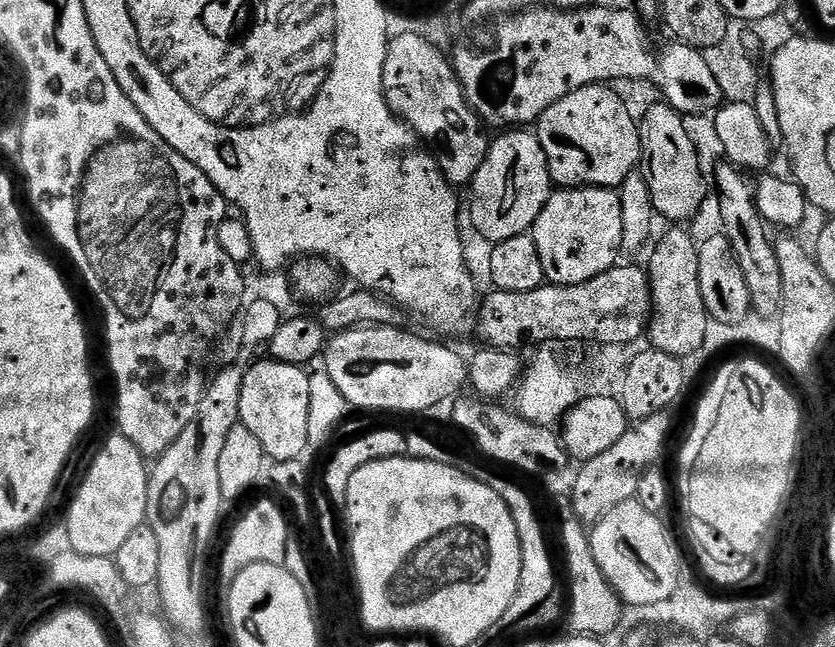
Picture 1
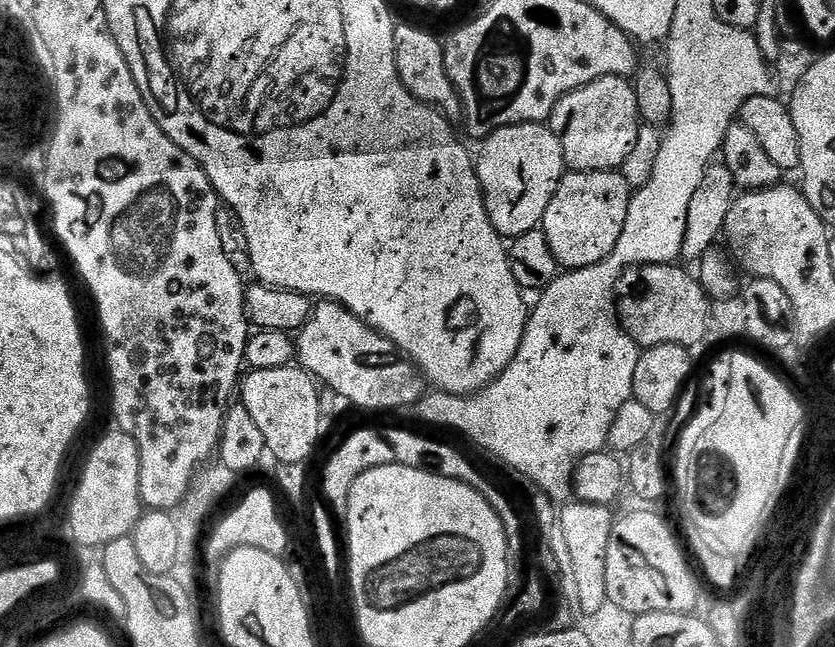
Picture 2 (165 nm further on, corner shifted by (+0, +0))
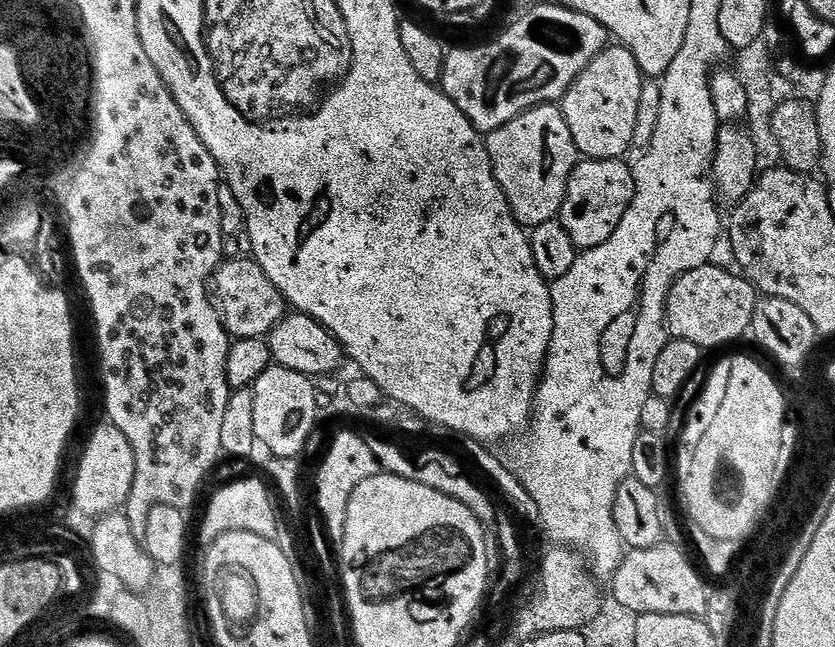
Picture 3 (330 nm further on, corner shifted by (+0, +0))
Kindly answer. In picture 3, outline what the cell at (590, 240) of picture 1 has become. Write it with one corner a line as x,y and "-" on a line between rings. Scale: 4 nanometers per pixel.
581,159
576,169
570,174
570,182
566,190
566,198
560,207
558,217
562,226
566,226
566,234
574,238
574,246
578,250
602,246
614,230
618,230
618,222
630,206
636,193
636,183
632,177
632,169
623,159
590,160

